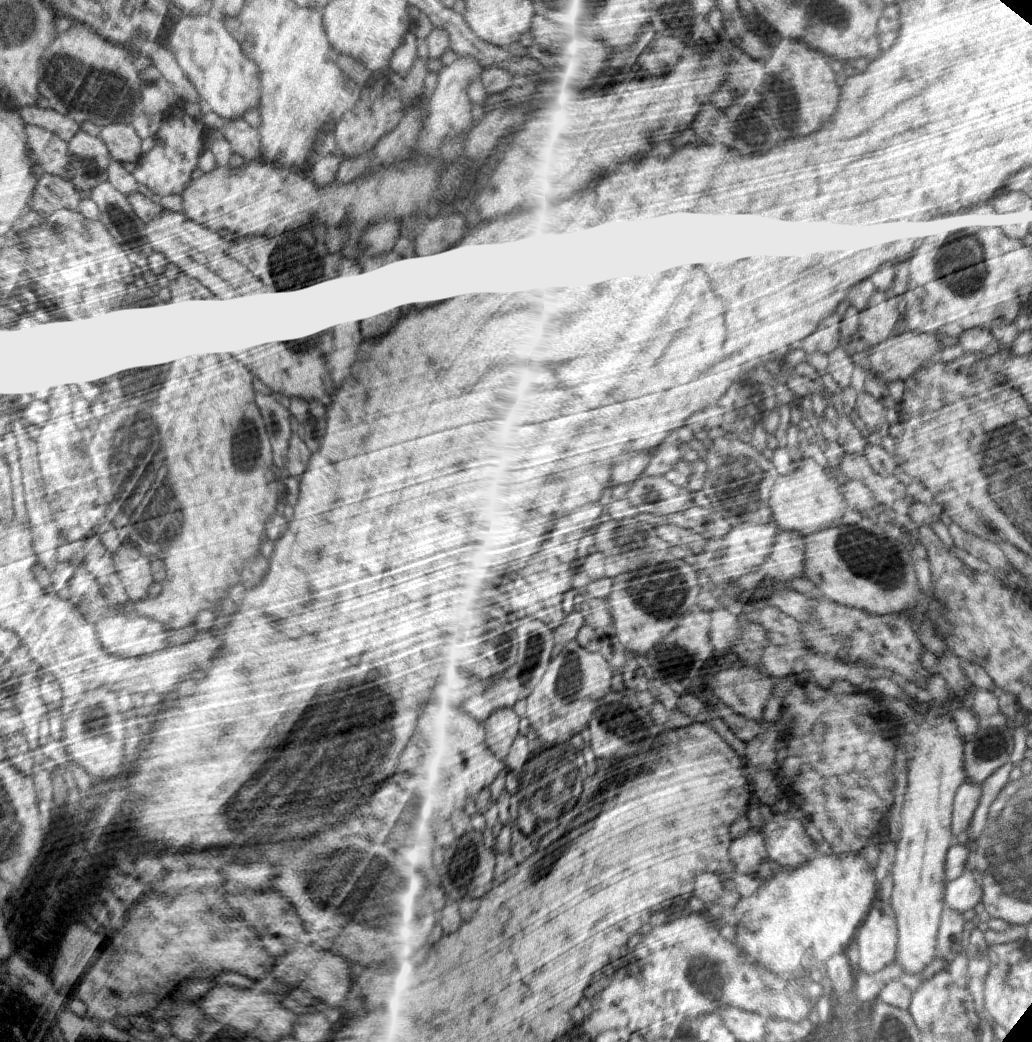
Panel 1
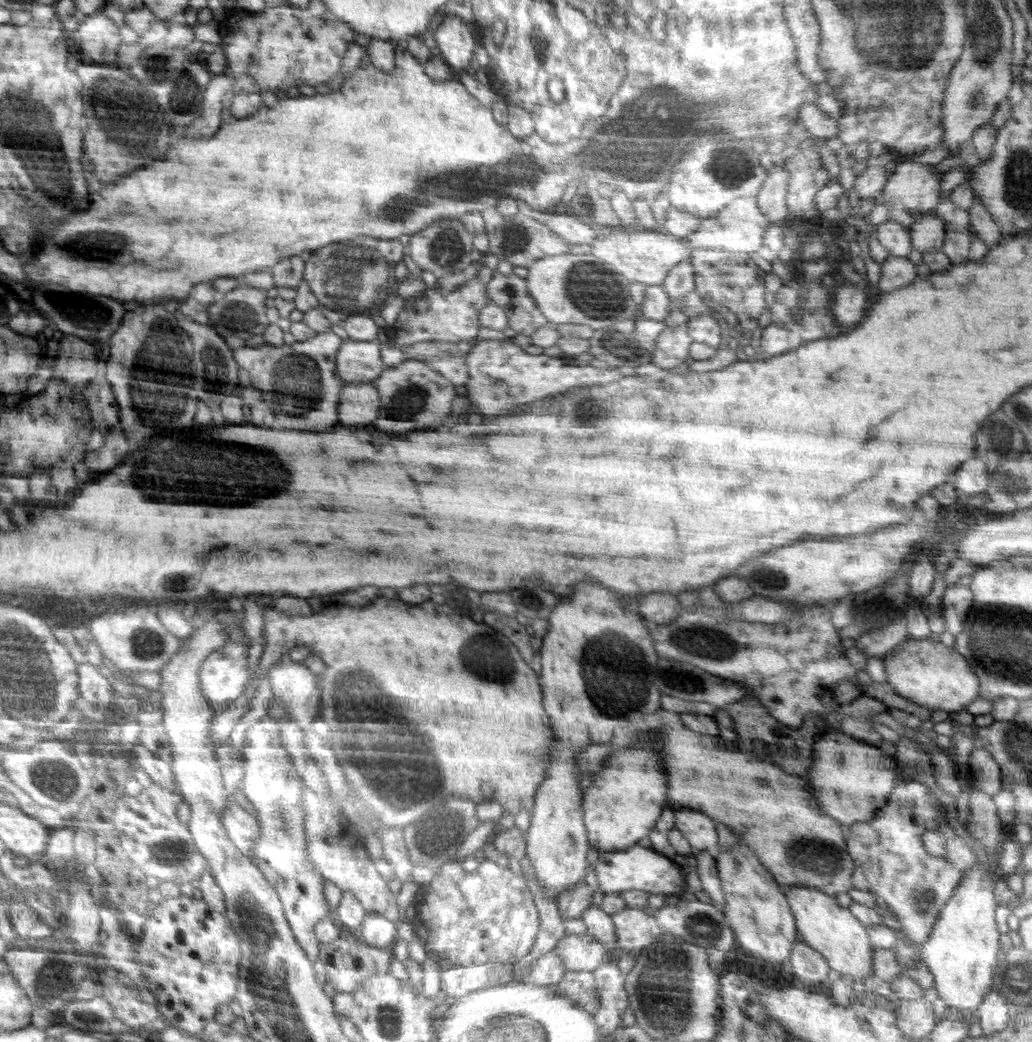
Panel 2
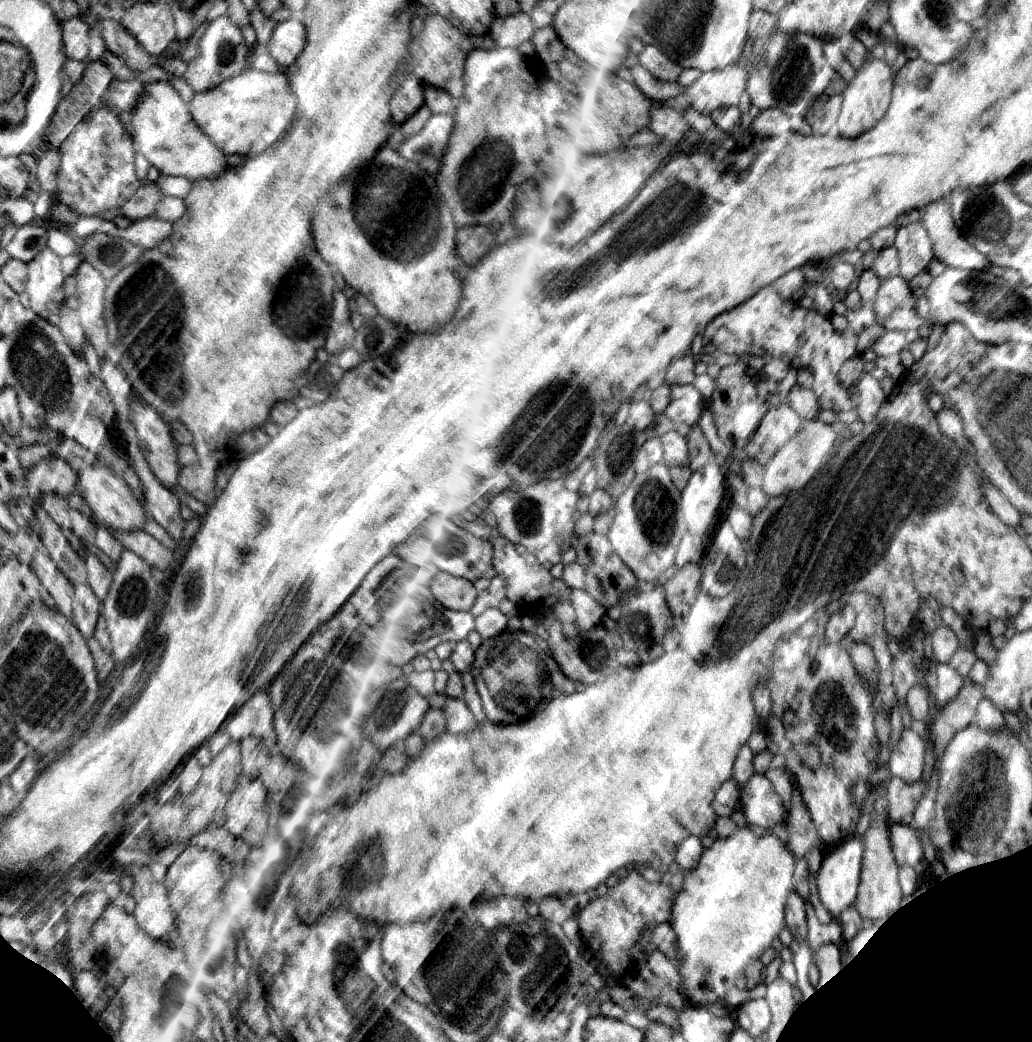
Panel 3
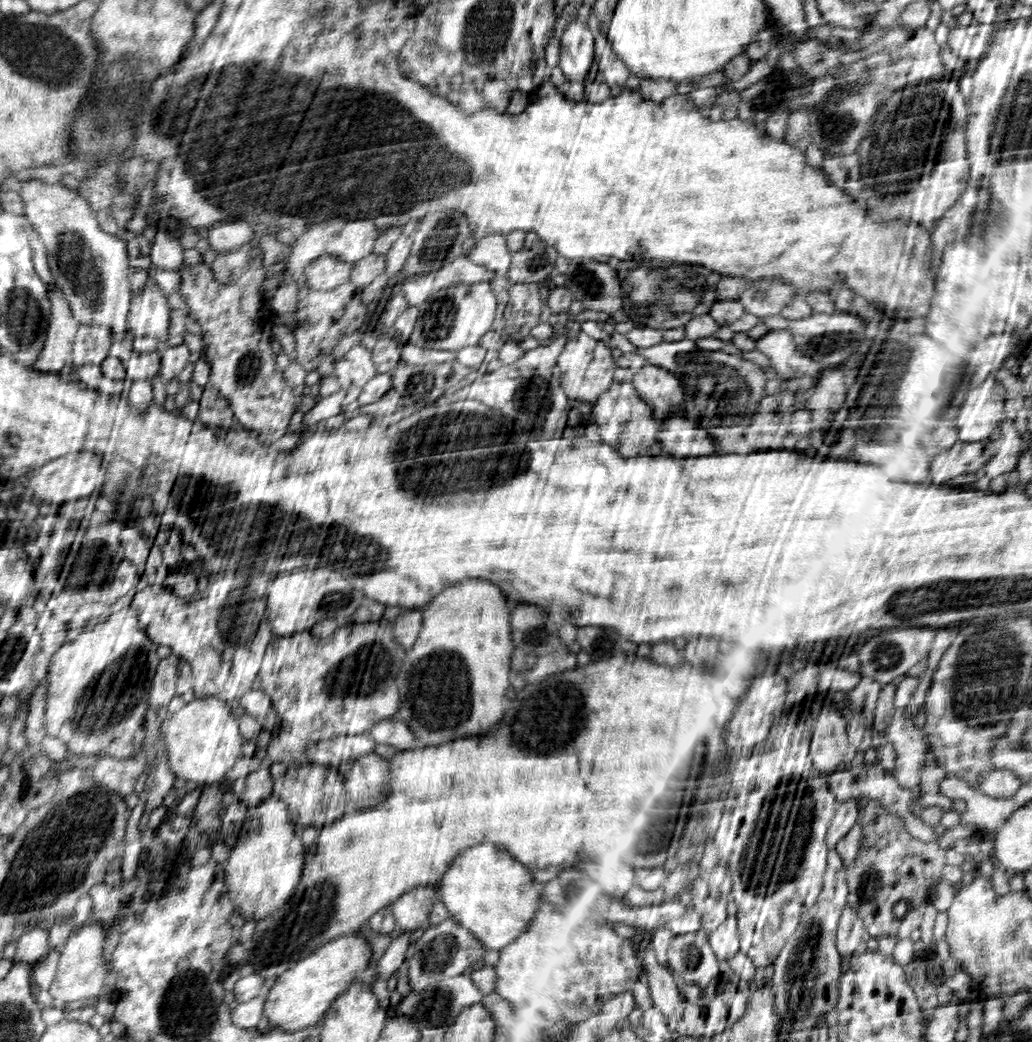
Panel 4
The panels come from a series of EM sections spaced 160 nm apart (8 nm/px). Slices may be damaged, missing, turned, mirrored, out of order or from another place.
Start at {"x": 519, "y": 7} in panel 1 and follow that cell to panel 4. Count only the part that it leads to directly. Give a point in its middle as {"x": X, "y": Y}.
{"x": 201, "y": 739}

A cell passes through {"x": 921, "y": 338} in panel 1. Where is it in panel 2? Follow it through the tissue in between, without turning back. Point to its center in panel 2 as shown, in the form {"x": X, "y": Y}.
{"x": 912, "y": 191}

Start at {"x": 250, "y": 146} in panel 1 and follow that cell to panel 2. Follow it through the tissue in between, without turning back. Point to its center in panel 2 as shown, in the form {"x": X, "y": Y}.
{"x": 699, "y": 829}

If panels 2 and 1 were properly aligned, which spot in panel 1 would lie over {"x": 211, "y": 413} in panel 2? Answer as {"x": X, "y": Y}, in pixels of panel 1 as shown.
{"x": 371, "y": 814}

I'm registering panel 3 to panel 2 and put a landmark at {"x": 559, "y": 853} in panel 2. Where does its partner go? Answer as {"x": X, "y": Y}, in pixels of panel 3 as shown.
{"x": 182, "y": 142}

